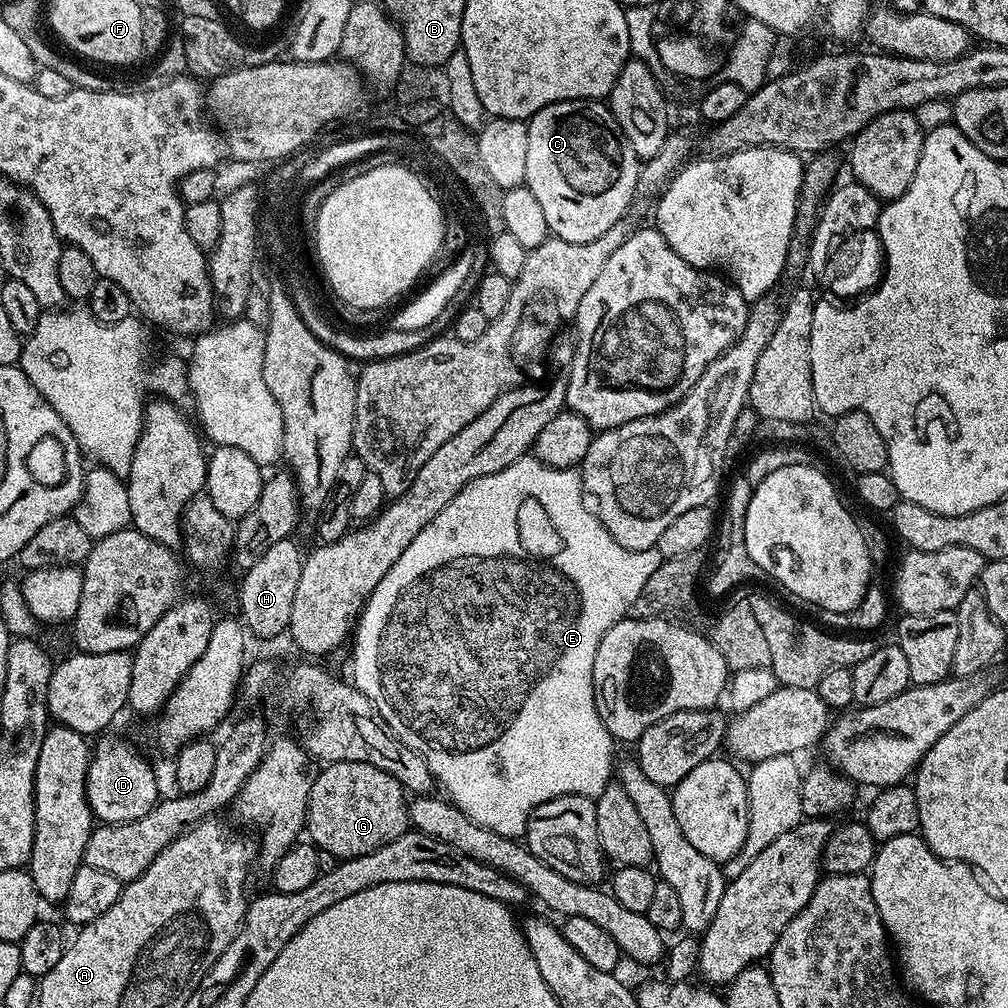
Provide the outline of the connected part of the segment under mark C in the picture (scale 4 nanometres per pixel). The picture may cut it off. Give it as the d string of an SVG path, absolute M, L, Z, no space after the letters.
M563 100L538 110L527 121L526 178L524 184L538 198L546 214L546 226L557 240L594 242L614 222L625 219L632 200L637 199L636 183L641 161L636 159L626 134L618 126L611 108L600 100Z

